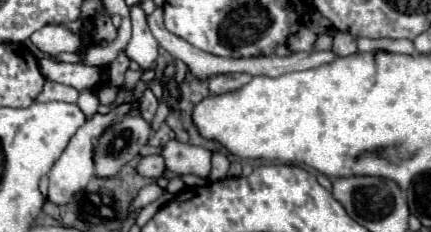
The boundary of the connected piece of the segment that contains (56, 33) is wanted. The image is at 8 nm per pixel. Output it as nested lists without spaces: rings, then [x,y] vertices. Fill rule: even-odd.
[[[43,26],[35,34],[31,34],[31,42],[45,54],[59,52],[77,52],[81,46],[81,36],[73,34],[65,26]]]

